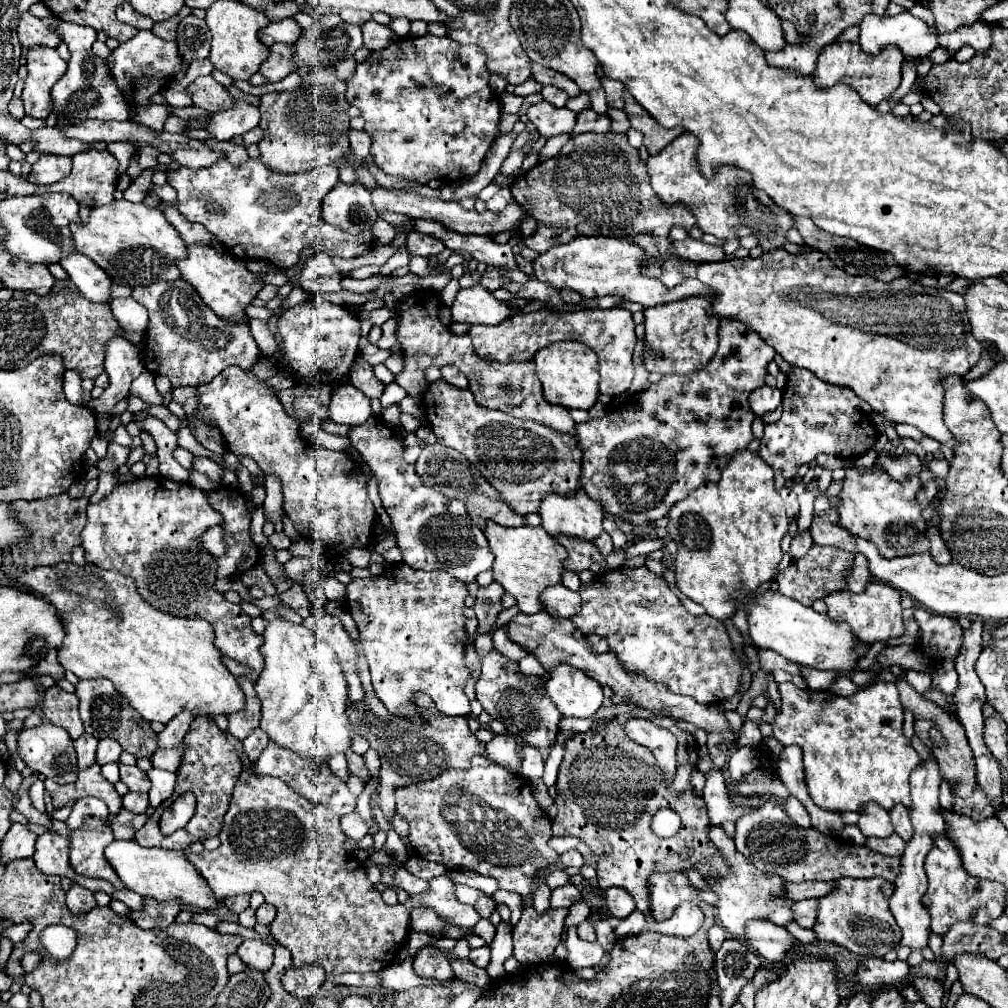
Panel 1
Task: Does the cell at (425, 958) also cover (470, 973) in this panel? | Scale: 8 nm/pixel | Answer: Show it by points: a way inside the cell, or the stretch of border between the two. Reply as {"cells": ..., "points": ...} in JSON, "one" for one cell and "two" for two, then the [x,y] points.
{"cells":"two","points":[[445,952],[446,957],[449,957],[450,963],[452,964],[452,969],[454,970],[455,977]]}

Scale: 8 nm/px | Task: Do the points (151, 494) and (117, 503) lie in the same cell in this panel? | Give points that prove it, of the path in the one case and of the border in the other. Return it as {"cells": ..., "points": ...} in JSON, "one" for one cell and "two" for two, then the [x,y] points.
{"cells":"one","points":[[143,496],[117,501]]}

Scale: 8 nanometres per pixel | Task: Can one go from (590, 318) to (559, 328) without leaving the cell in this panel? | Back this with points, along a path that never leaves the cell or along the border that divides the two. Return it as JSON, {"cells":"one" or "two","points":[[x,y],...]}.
{"cells":"one","points":[[560,322]]}

